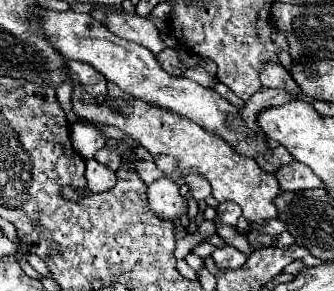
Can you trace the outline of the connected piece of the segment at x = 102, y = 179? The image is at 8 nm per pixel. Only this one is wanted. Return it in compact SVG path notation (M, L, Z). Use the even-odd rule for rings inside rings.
M89 159L89 161L87 161L85 177L87 177L87 191L91 191L91 193L107 191L107 189L111 189L113 183L117 181L115 173L109 171L105 165L97 163L95 159Z

